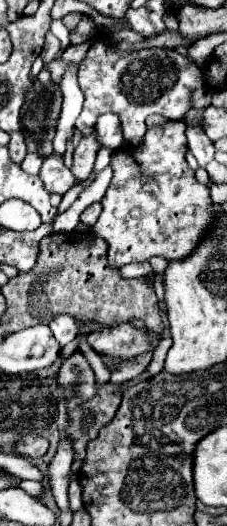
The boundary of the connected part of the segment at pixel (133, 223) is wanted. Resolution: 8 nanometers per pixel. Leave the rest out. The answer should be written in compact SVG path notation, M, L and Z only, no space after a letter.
M169 123L149 129L141 145L123 145L111 155L113 179L101 199L103 211L93 233L109 245L111 267L141 263L153 255L183 259L199 243L199 235L211 225L209 189L197 183L185 161L185 125Z

